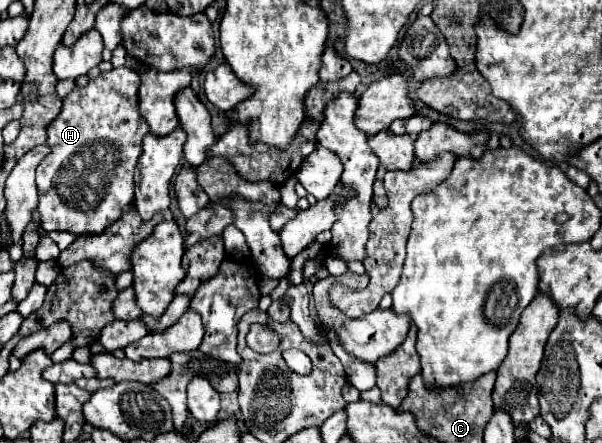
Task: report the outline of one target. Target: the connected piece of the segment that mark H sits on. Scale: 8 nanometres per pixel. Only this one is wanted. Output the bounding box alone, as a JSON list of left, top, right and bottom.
[36,68,148,234]

